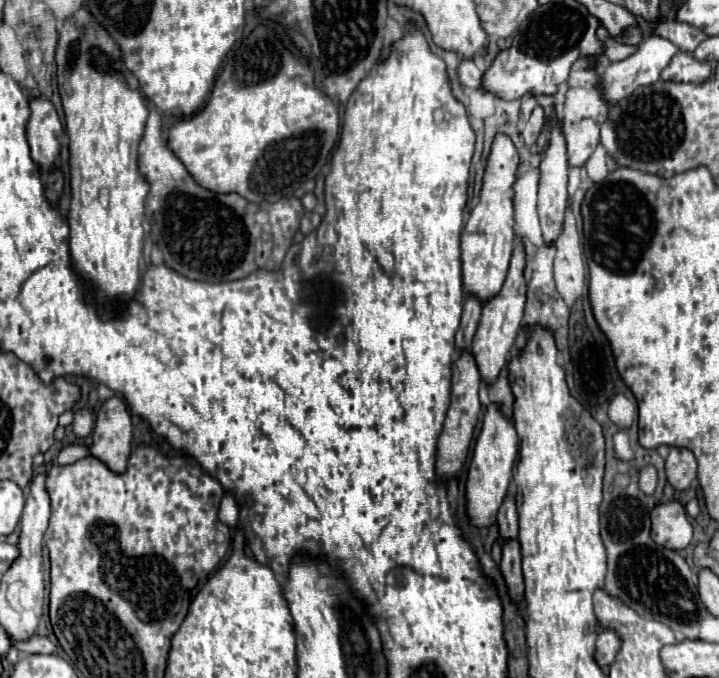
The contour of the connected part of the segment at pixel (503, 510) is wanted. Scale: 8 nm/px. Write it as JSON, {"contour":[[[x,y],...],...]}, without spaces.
{"contour":[[[506,496],[504,504],[498,510],[498,530],[500,530],[500,542],[508,542],[518,536],[518,514],[516,514],[516,504],[512,496]]]}

